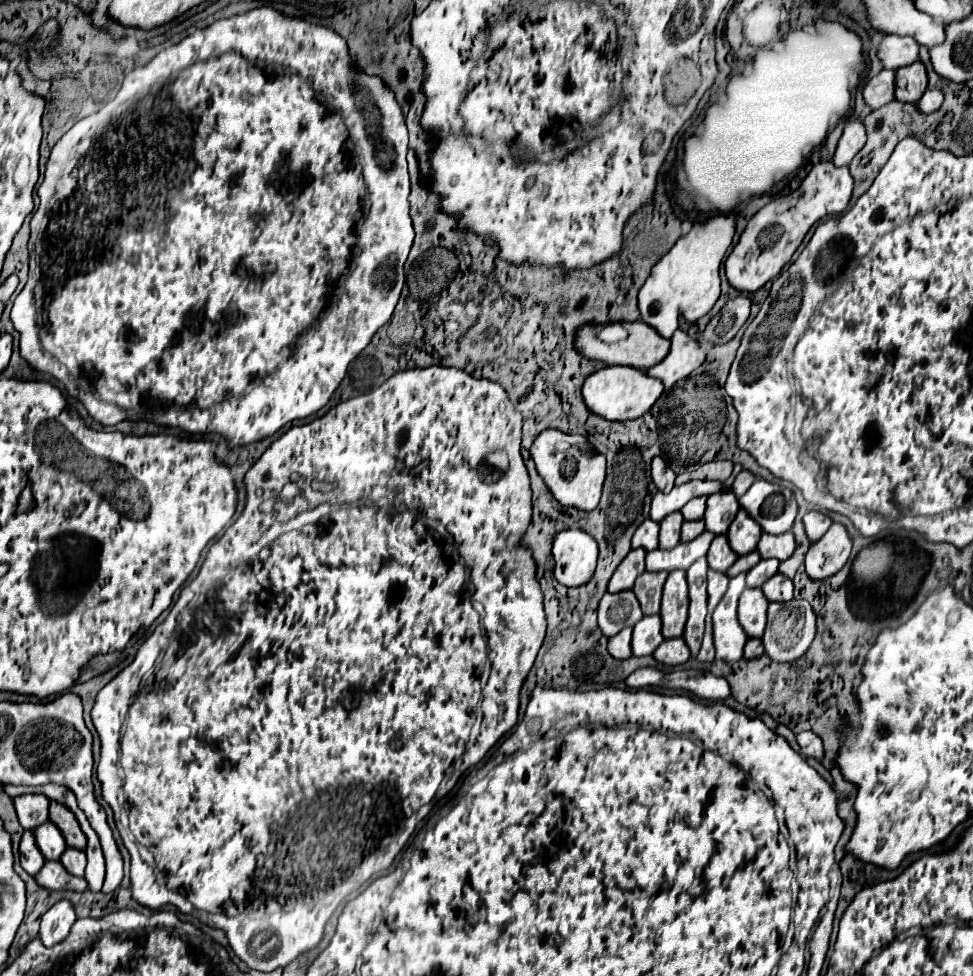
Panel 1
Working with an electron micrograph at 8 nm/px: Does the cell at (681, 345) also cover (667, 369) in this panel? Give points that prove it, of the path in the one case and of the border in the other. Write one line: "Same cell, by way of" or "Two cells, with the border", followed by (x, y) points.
Same cell, by way of (677, 357)

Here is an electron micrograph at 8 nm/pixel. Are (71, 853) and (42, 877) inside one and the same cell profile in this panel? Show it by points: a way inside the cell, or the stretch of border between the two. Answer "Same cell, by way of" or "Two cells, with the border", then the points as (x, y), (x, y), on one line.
Two cells, with the border (60, 861), (64, 865), (64, 868), (66, 868), (66, 870), (70, 872), (70, 874), (73, 874), (74, 876), (84, 877)

